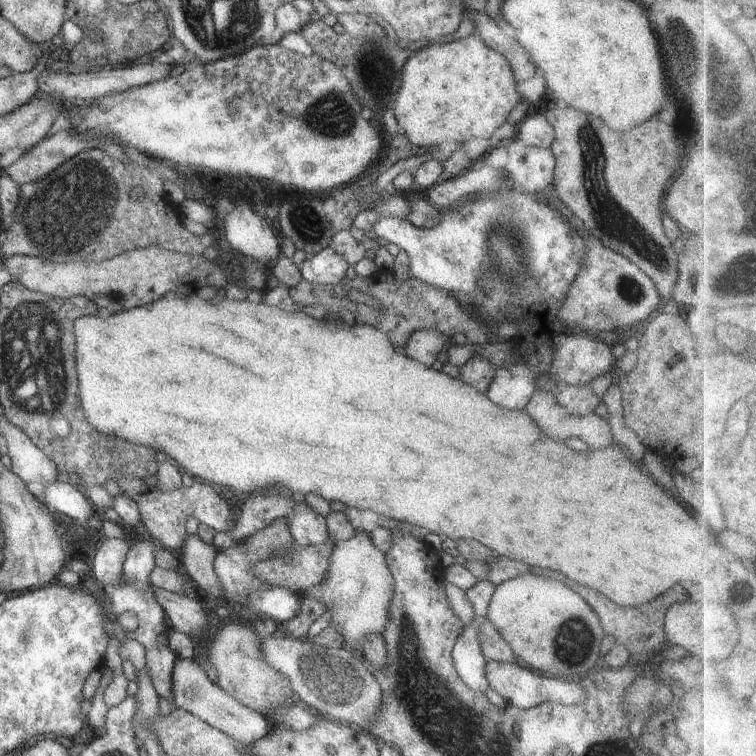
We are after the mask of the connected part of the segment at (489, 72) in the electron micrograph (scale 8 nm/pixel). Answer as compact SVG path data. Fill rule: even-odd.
M471 34L468 38L460 38L448 44L444 43L429 43L426 47L422 48L411 54L411 56L404 62L401 78L400 89L397 91L394 108L392 108L396 119L399 121L406 130L405 135L408 137L411 144L418 147L436 146L441 145L444 141L466 142L470 138L476 136L493 137L494 131L498 130L507 120L510 112L520 103L520 96L516 91L517 81L512 73L509 61L498 52L487 48L485 42L479 38L478 34Z

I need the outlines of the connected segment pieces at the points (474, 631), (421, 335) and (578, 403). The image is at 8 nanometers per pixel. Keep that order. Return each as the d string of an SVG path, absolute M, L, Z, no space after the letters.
M475 618L475 620L468 627L464 627L460 637L456 640L452 657L454 667L456 668L456 673L460 676L460 679L476 693L485 694L489 689L489 685L485 676L487 659L482 655L479 644L478 632L480 623L480 618Z
M418 330L406 340L401 352L426 367L432 367L437 361L439 352L446 349L451 343L452 341L439 331Z
M560 383L550 386L549 390L555 397L555 400L558 400L558 404L562 408L566 408L574 416L594 413L601 402L601 398L594 394L589 384L572 387Z

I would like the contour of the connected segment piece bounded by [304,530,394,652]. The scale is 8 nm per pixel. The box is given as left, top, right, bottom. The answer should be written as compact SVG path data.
M356 530L353 538L334 547L326 580L310 588L304 596L313 597L332 611L331 625L342 631L351 652L352 649L361 650L364 636L383 634L393 589L394 578L386 565L385 554L373 544L370 534Z

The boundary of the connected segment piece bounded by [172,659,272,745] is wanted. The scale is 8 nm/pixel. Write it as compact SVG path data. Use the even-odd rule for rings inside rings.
M178 659L173 669L172 681L172 702L175 708L190 712L234 741L253 745L272 732L268 720L229 696L215 684L215 681L210 681L205 671L194 660Z

